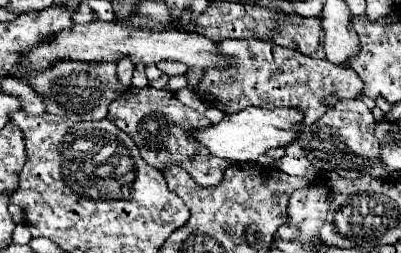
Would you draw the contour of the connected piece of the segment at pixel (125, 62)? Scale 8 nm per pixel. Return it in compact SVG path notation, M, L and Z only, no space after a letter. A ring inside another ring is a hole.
M124 56L120 62L118 62L118 78L124 86L130 84L130 78L132 78L132 70L134 70L134 62L130 56Z

